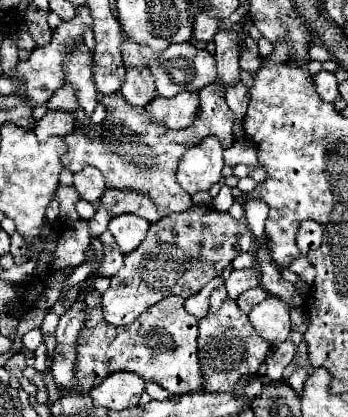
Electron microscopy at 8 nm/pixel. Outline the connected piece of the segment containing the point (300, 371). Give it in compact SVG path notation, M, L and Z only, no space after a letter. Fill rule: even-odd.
M297 367L291 375L289 375L289 379L287 379L287 383L295 389L295 393L301 393L301 389L303 389L303 383L305 383L305 379L307 379L307 375L309 375L309 371L305 369L305 367Z

